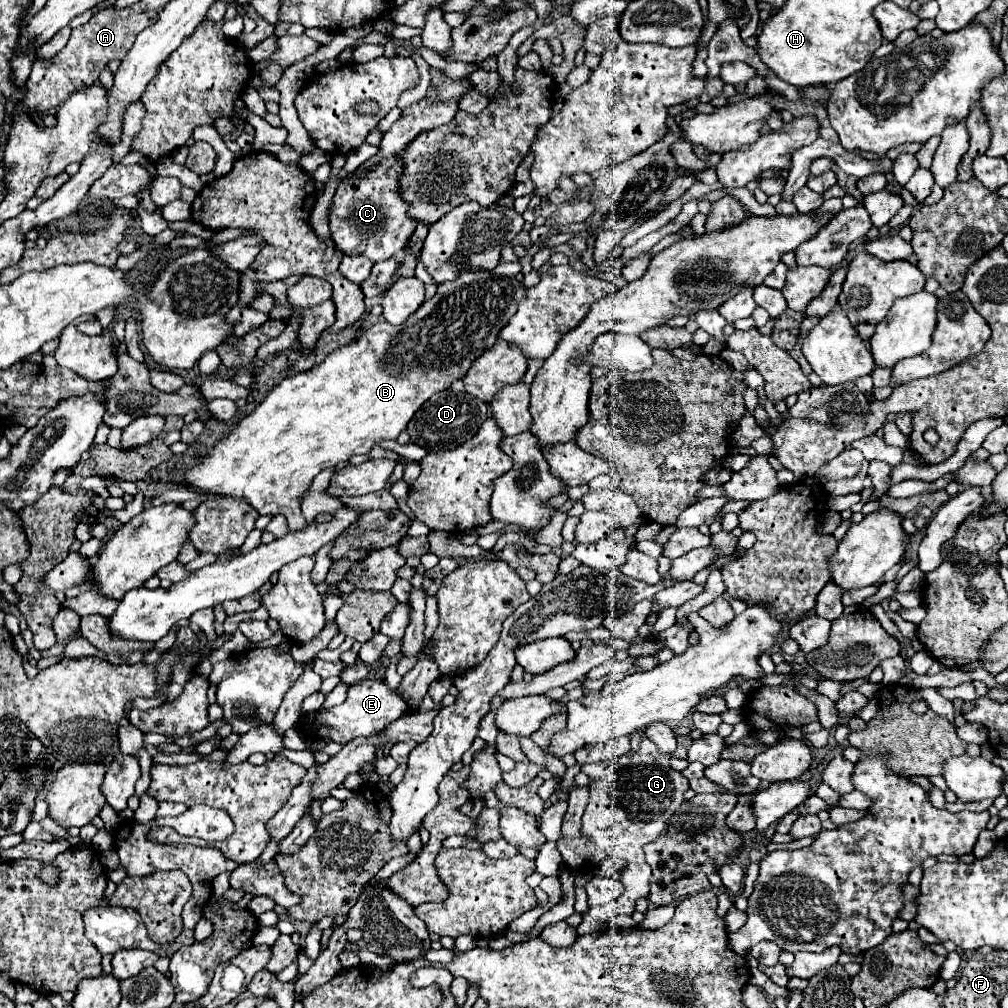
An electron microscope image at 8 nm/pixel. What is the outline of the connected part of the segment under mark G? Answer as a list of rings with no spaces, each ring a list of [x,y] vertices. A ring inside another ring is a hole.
[[[641,738],[639,750],[627,752],[615,766],[585,764],[581,770],[593,778],[593,784],[589,786],[581,836],[573,840],[561,838],[557,842],[563,862],[581,870],[597,868],[607,856],[621,856],[629,862],[625,868],[627,884],[639,898],[647,898],[651,868],[645,862],[643,846],[667,832],[669,818],[683,804],[683,794],[689,790],[689,780],[671,768],[669,756],[661,754],[649,738]],[[587,840],[589,846],[581,846]]]

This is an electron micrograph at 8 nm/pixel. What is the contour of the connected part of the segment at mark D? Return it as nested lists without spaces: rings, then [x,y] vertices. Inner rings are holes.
[[[447,388],[443,392],[433,394],[429,398],[429,402],[425,402],[425,406],[421,406],[421,410],[417,410],[417,414],[409,422],[407,434],[411,436],[413,444],[425,448],[427,452],[453,450],[477,434],[479,426],[487,420],[487,410],[489,408],[485,402],[473,398],[465,390]]]

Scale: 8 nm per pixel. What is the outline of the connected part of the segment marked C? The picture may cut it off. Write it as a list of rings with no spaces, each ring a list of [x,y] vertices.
[[[397,154],[381,158],[381,162],[369,166],[365,172],[359,170],[351,172],[337,186],[329,226],[331,236],[343,254],[363,254],[373,262],[381,262],[389,260],[409,244],[419,222],[407,214],[409,204],[397,196],[401,176],[403,176],[403,160]]]

